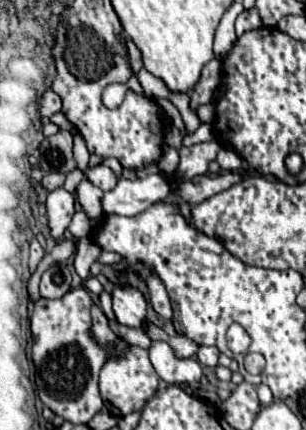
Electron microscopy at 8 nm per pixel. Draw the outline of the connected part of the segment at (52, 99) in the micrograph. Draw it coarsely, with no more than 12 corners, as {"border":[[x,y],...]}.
{"border":[[52,89],[44,93],[40,111],[44,117],[62,111],[62,99]]}

